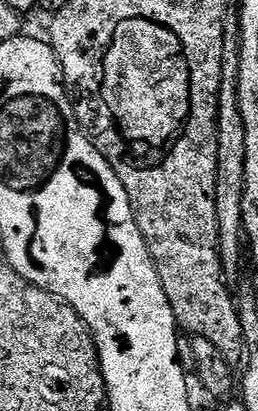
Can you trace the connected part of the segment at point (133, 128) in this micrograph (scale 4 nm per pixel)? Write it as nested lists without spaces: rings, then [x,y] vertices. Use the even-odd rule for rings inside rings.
[[[132,23],[130,29],[122,29],[126,33],[126,39],[132,39],[132,69],[128,69],[128,77],[120,79],[120,99],[108,99],[112,103],[112,111],[120,115],[116,123],[124,123],[119,134],[126,138],[129,144],[134,141],[170,141],[181,134],[180,126],[183,128],[188,122],[188,114],[192,108],[192,90],[190,89],[190,73],[188,72],[188,60],[184,57],[184,46],[180,39],[172,39],[172,35],[164,35],[160,27],[152,27],[152,23]]]

